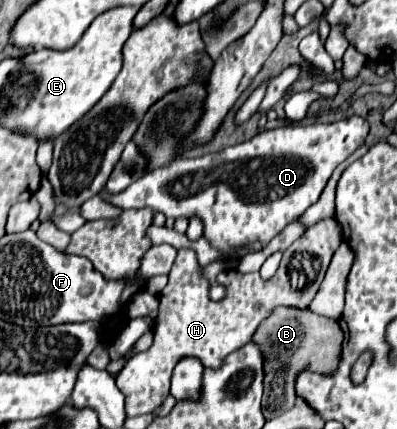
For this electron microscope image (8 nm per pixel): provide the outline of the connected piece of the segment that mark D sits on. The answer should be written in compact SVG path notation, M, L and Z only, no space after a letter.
M349 117L343 121L335 121L329 125L313 123L313 125L301 125L301 127L283 127L273 129L267 133L259 133L253 139L225 147L221 153L203 155L197 159L185 159L177 157L171 161L171 165L165 165L163 169L155 169L129 185L123 193L111 195L105 189L101 189L103 201L119 207L119 209L143 209L151 207L153 211L163 213L165 217L191 217L197 215L203 221L205 237L223 253L233 253L233 249L243 247L253 241L261 241L267 245L287 223L291 223L295 217L303 215L307 207L311 207L319 195L323 193L333 169L343 163L357 147L365 143L365 137L369 133L369 123L363 117Z

